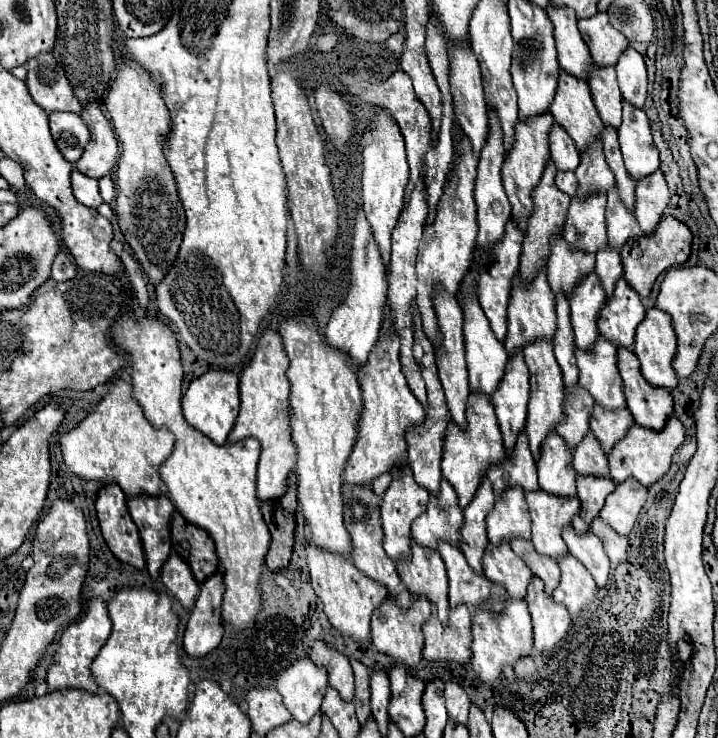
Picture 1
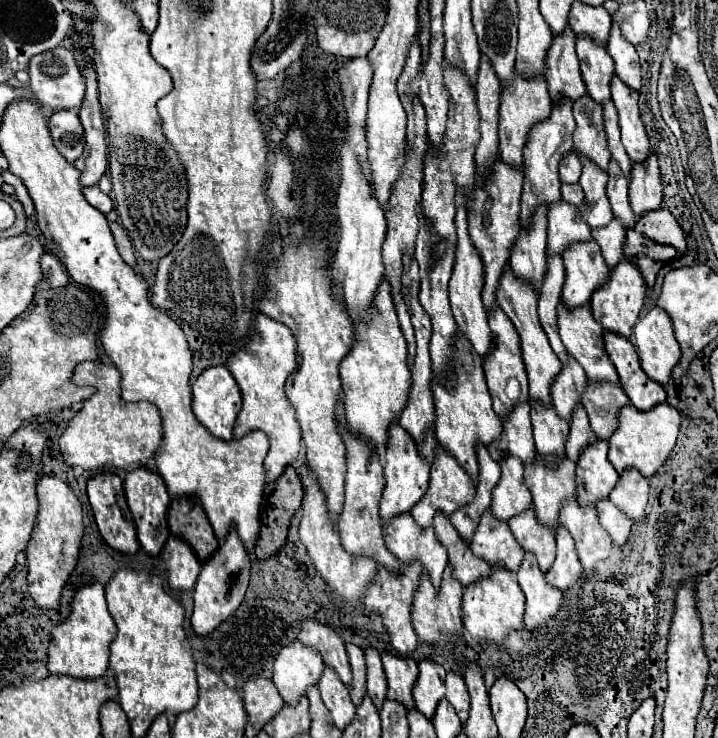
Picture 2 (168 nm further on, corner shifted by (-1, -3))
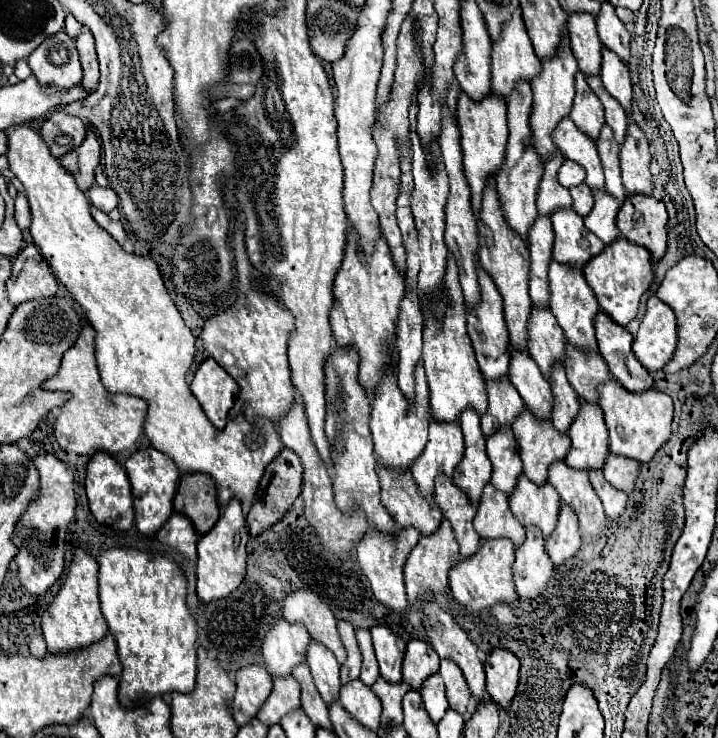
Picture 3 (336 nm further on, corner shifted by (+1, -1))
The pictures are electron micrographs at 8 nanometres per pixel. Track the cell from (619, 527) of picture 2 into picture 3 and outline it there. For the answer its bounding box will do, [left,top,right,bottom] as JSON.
[589,470,627,522]

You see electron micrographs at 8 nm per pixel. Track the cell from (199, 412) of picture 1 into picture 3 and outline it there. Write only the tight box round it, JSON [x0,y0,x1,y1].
[191,358,239,430]

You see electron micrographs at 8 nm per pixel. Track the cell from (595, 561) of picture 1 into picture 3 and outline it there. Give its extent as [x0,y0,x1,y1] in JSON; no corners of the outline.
[549,462,607,538]

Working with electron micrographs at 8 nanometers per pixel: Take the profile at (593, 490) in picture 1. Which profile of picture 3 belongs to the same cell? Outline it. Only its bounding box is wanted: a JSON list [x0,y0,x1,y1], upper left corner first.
[565,402,609,470]

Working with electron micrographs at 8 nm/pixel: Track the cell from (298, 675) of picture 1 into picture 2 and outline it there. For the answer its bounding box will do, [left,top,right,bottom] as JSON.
[273,640,325,704]

